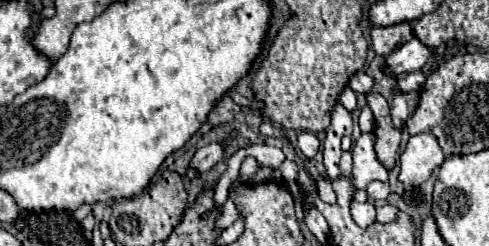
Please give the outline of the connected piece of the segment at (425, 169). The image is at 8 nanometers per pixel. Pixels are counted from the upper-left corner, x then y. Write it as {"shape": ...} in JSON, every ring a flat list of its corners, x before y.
{"shape":[[418,133,412,135,404,153,400,155,400,175,398,179,408,185,424,183,436,167,444,161,444,153,432,137,432,133]]}

